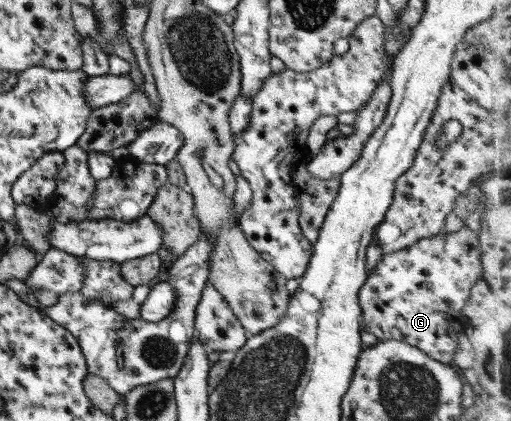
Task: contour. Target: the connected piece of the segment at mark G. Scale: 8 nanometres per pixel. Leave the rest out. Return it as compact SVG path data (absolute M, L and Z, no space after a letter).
M470 227L452 233L440 231L435 236L422 238L411 246L382 254L372 272L367 272L365 282L357 291L360 306L360 326L377 339L397 339L417 347L437 362L452 364L456 338L467 327L464 304L469 288L475 280L481 279L480 250L477 246L477 232Z

